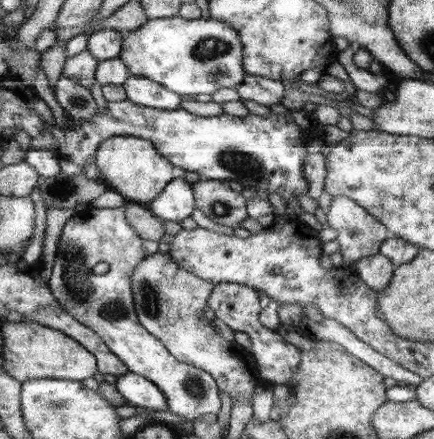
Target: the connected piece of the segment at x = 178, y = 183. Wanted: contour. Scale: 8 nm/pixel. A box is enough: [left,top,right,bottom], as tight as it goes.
[146,178,195,223]

